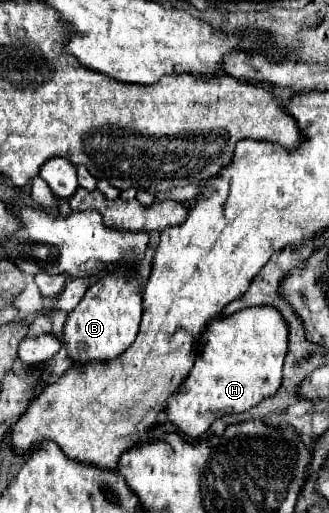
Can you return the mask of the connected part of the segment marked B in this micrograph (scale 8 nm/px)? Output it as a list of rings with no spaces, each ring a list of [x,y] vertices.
[[[113,271],[113,275],[105,275],[105,279],[99,279],[93,287],[89,287],[79,305],[69,313],[63,329],[63,345],[75,365],[87,365],[93,361],[107,363],[119,357],[133,343],[139,331],[139,321],[141,321],[141,289],[135,283],[133,271]]]

